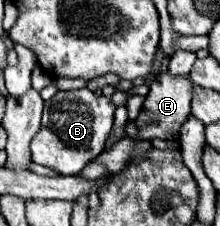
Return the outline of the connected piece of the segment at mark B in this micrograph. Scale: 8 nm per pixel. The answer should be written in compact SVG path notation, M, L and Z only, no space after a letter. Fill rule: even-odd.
M89 88L57 92L43 108L43 126L31 140L31 160L55 170L61 176L79 174L85 164L97 158L111 134L115 104L109 96L95 96Z

